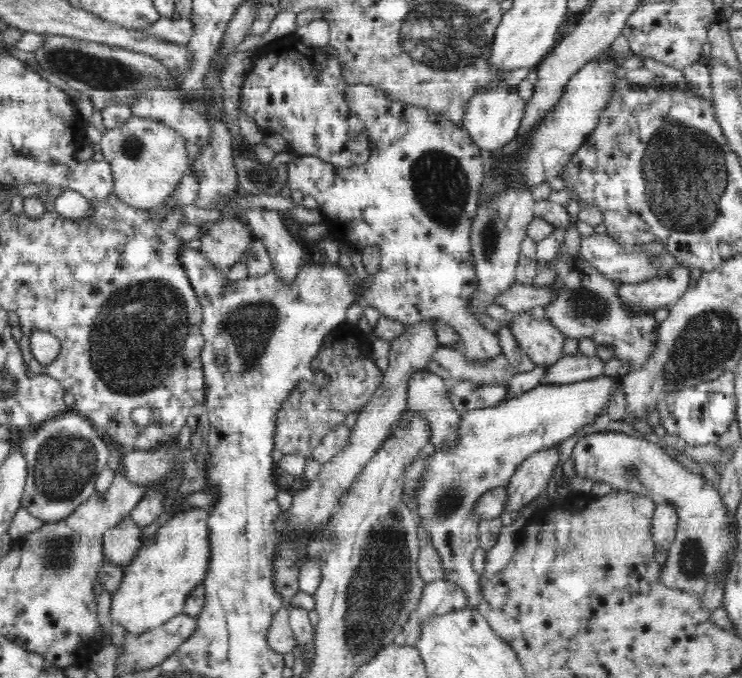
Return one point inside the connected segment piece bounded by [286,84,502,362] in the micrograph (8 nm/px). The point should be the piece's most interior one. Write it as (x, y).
(416, 197)

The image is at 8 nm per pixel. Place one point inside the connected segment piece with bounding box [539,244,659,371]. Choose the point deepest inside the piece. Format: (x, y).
(587, 305)

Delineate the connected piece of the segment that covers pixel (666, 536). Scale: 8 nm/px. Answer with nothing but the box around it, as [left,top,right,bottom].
[652,504,678,552]

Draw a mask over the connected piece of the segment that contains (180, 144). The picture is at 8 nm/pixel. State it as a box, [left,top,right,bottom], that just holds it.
[100,115,192,209]

